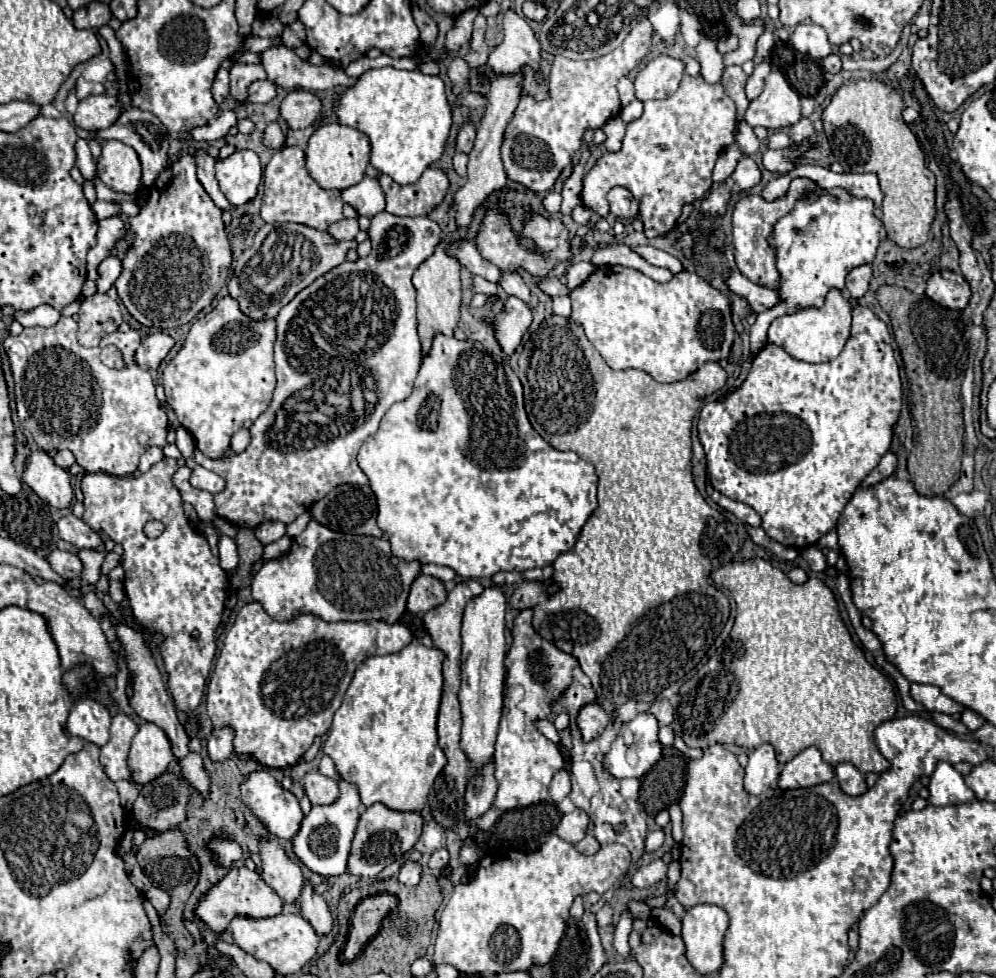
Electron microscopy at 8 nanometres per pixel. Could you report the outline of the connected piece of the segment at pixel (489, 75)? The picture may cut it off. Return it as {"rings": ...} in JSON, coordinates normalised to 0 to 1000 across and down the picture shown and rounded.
{"rings":[[[487,64],[487,66],[481,66],[481,69],[473,71],[473,75],[471,75],[471,91],[473,91],[475,95],[489,97],[495,79],[497,79],[497,73],[495,73],[489,64]]]}

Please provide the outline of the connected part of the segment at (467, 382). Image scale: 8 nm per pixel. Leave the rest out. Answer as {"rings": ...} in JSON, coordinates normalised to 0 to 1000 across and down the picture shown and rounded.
{"rings":[[[439,340],[435,345],[433,357],[425,363],[425,371],[421,383],[417,388],[415,402],[401,412],[395,412],[391,420],[385,424],[381,441],[372,445],[358,463],[358,473],[364,484],[370,488],[370,496],[379,508],[379,537],[389,545],[393,553],[395,567],[407,574],[421,574],[421,576],[437,576],[453,580],[465,592],[485,592],[495,590],[501,584],[527,584],[535,580],[553,578],[563,565],[575,561],[581,543],[585,541],[591,527],[599,520],[599,484],[597,478],[585,471],[575,461],[559,461],[555,459],[531,433],[527,416],[525,416],[525,396],[521,385],[509,375],[503,367],[495,365],[481,349],[461,349],[457,345],[449,345]]]}

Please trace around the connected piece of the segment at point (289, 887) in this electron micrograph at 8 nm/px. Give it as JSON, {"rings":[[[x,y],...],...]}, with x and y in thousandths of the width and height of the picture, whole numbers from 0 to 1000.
{"rings":[[[258,856],[258,860],[260,860],[264,899],[288,923],[298,923],[298,917],[302,913],[302,905],[306,903],[300,884],[288,876],[286,868],[276,858]]]}

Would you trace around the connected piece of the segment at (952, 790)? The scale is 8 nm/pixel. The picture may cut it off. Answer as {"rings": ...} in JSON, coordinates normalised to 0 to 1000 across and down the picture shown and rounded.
{"rings":[[[945,778],[939,784],[939,790],[935,792],[933,801],[933,821],[951,825],[951,823],[967,823],[967,821],[977,821],[981,819],[979,811],[969,803],[967,792],[959,788],[957,782]]]}

